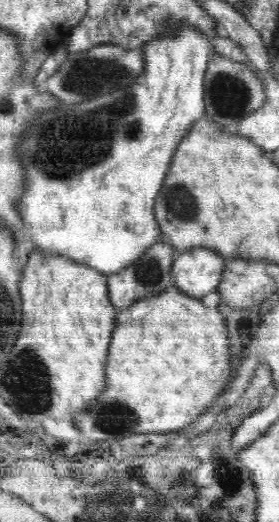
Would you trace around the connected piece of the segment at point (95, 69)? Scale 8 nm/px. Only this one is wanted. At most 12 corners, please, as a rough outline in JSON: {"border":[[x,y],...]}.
{"border":[[193,26],[71,53],[28,122],[34,250],[110,275],[206,114]]}

